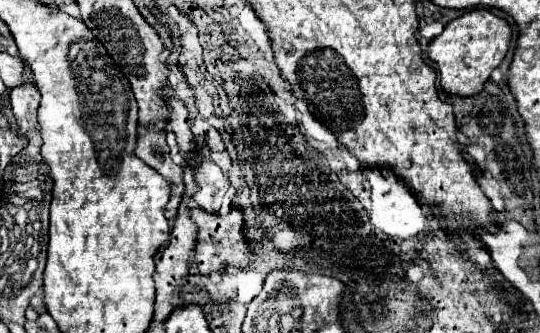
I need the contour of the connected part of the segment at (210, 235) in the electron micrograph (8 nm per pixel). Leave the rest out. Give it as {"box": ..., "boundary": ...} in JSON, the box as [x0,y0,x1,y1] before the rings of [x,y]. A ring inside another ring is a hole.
{"box":[190,207,254,275],"boundary":[[[194,207],[190,209],[190,219],[194,219],[198,227],[198,247],[194,251],[194,261],[202,275],[214,273],[220,265],[232,265],[236,269],[242,269],[254,259],[254,255],[250,253],[250,245],[246,243],[246,237],[242,233],[242,211],[230,209],[226,215],[210,215]]]}

